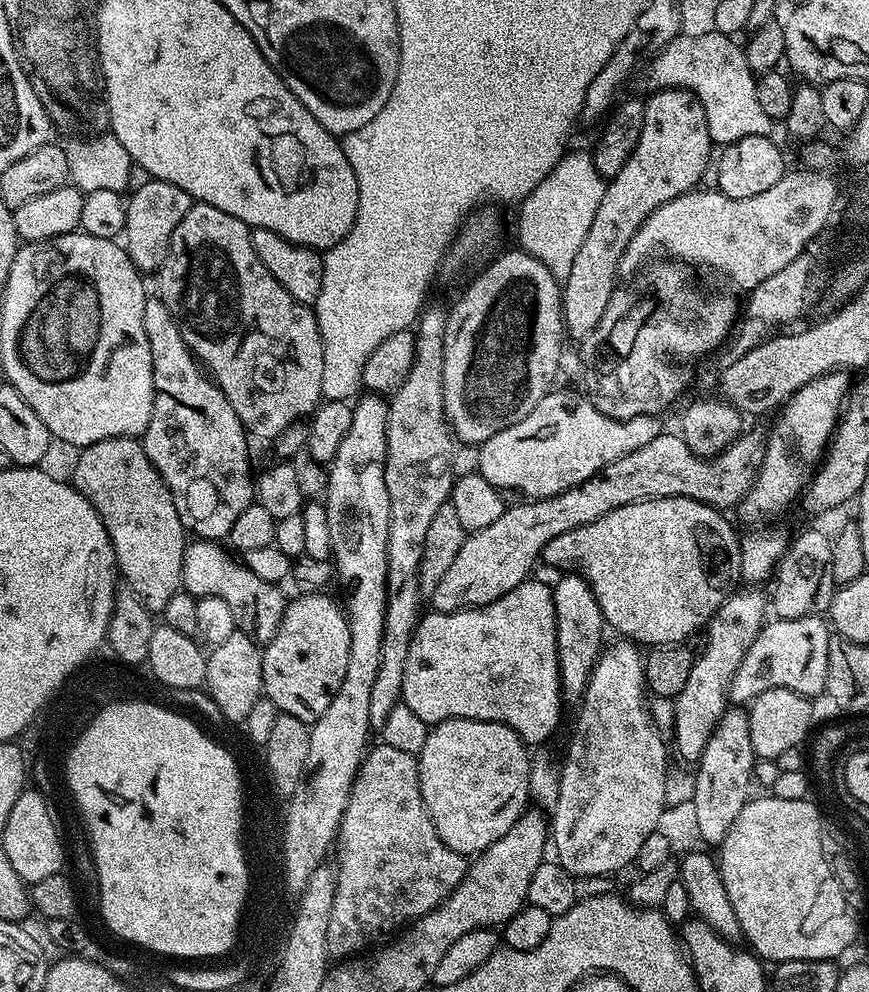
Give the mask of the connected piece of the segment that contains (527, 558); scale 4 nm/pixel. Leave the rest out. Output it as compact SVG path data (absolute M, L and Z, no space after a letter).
M664 430L658 438L646 442L646 446L638 446L638 450L610 462L610 466L606 466L598 474L586 478L586 482L562 494L548 496L545 500L520 502L524 504L516 504L513 508L512 505L505 507L501 517L495 519L490 526L465 535L462 550L458 550L450 570L446 570L442 582L438 582L438 586L434 586L430 594L431 607L438 612L460 612L463 608L486 606L502 594L510 594L514 586L531 577L544 547L554 538L558 538L558 534L566 534L566 530L578 530L578 526L586 526L602 518L602 514L610 514L610 510L618 510L618 506L633 504L636 500L653 500L656 496L681 496L708 504L711 508L735 509L756 481L756 472L760 469L764 457L765 433L748 431L741 431L740 437L717 456L699 456L690 450L690 446L686 446L684 439L675 431Z

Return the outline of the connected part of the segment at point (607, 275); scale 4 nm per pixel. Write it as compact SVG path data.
M662 88L659 92L651 93L644 100L644 121L638 146L634 146L634 154L628 159L626 166L622 166L622 170L618 170L618 174L605 183L602 203L598 205L590 231L586 233L586 239L583 240L582 247L578 249L578 255L574 258L570 278L562 282L560 309L564 315L567 335L571 339L573 336L573 341L586 339L594 330L594 326L598 326L612 293L618 287L616 276L618 277L620 272L620 260L624 256L630 238L634 238L642 222L646 222L646 218L654 214L658 206L693 191L699 185L696 183L703 178L704 171L707 168L709 171L713 156L714 145L706 122L706 110L702 110L702 102L693 92L689 92L686 88Z

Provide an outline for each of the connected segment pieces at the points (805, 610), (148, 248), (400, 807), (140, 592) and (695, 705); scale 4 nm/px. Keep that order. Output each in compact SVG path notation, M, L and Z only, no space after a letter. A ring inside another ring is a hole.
M804 532L797 540L793 539L785 550L784 556L776 566L774 579L771 581L770 608L775 619L797 620L807 616L820 616L827 613L832 595L838 585L830 570L830 550L832 541L829 533Z
M151 178L145 179L145 181L145 184L140 184L137 188L135 185L127 197L128 209L126 210L126 226L122 244L128 249L128 257L132 260L132 265L136 267L137 272L156 274L166 262L174 230L180 225L182 218L186 218L194 201L190 194L186 194L186 190L182 190L170 182Z
M383 742L365 751L356 777L352 779L344 817L334 839L334 854L335 850L336 889L326 926L326 946L332 958L351 958L363 953L379 941L376 940L379 936L395 933L401 926L419 920L460 885L466 871L465 857L450 850L450 846L438 838L438 830L424 809L417 757L406 750L394 750L394 746Z
M119 436L91 444L89 448L79 449L76 465L72 468L70 483L73 488L85 496L102 518L108 531L110 542L114 546L116 566L119 575L132 588L134 594L152 614L163 613L166 602L181 591L184 578L184 550L186 547L186 529L178 518L174 498L158 470L146 458L146 450L139 439Z
M752 586L745 587L743 590L745 592L733 591L708 621L706 625L708 641L705 642L704 649L693 659L686 684L674 697L670 735L676 743L677 754L684 760L699 761L714 726L724 717L728 704L730 678L734 670L738 670L738 662L742 662L746 650L766 623L765 593L763 596L760 590Z

